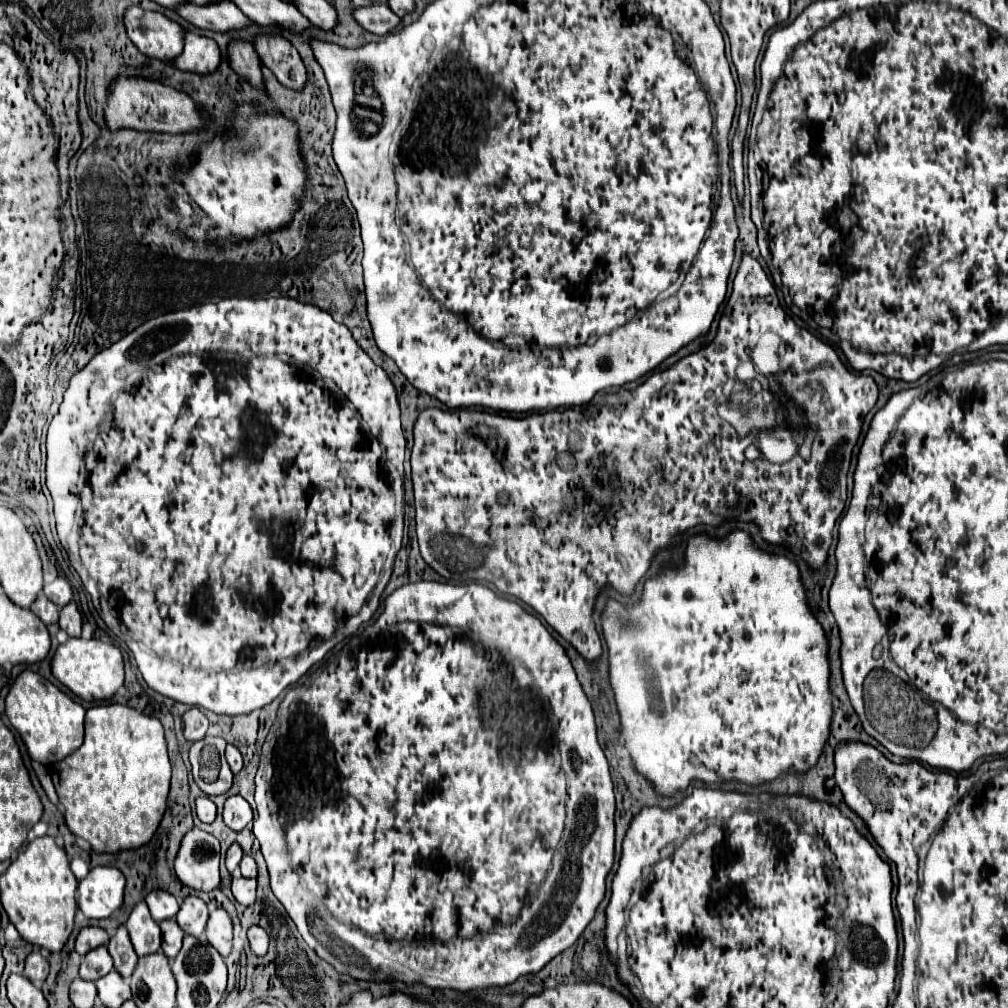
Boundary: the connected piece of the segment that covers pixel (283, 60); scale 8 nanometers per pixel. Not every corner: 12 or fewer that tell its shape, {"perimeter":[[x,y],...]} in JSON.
{"perimeter":[[278,33],[256,35],[260,61],[290,89],[306,69],[296,47]]}

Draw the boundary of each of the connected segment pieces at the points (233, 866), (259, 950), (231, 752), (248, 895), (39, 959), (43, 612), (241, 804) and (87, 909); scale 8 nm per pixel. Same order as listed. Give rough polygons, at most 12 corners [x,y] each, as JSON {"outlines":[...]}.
{"outlines":[[[232,843],[226,851],[226,867],[230,873],[238,869],[242,847]],[[258,925],[248,929],[250,949],[258,957],[268,951],[268,935]],[[234,745],[226,747],[226,761],[234,775],[242,769],[242,755]],[[232,875],[232,893],[240,905],[256,899],[256,879]],[[30,953],[24,973],[30,981],[42,983],[48,975],[48,961]],[[42,593],[30,605],[46,625],[58,621],[58,609]],[[240,795],[226,799],[222,819],[232,831],[252,821],[252,809]],[[94,867],[78,883],[88,919],[110,917],[124,899],[124,875]]]}

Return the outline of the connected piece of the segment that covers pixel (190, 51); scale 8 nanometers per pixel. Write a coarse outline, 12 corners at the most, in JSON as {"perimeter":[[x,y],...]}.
{"perimeter":[[186,31],[180,71],[212,73],[220,63],[216,41]]}

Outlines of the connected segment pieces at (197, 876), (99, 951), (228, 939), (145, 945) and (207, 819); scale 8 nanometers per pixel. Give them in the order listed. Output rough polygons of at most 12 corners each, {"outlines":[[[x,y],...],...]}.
{"outlines":[[[202,829],[184,835],[174,861],[196,891],[220,887],[220,843]],[[106,945],[82,957],[82,979],[98,981],[112,971]],[[214,909],[206,925],[208,943],[226,957],[232,949],[232,921]],[[144,901],[126,921],[138,957],[156,953],[160,927]],[[208,797],[196,799],[196,815],[212,823],[216,805]]]}

